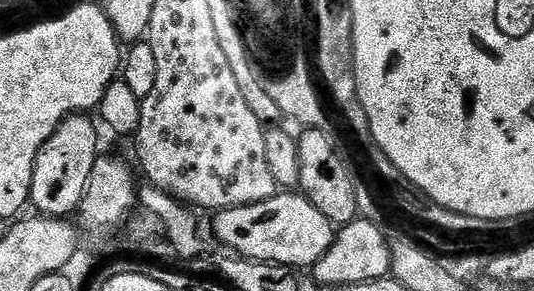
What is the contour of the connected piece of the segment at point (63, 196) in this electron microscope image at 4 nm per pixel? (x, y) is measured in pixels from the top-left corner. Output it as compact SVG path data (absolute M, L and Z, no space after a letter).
M86 114L68 116L38 152L29 198L35 213L43 217L70 218L81 209L88 178L92 178L92 166L100 155L98 132L90 119Z

